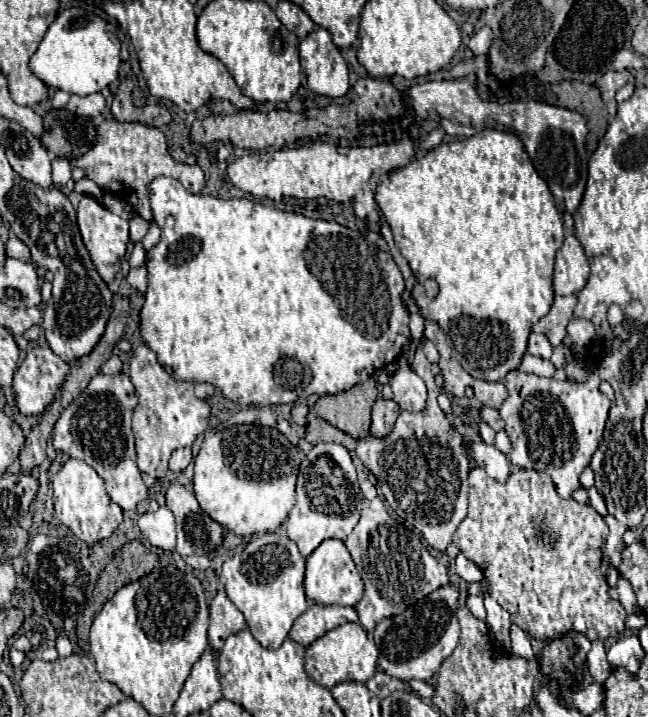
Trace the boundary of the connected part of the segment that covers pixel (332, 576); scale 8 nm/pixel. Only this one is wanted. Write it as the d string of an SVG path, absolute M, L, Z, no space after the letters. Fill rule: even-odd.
M324 540L312 556L306 560L306 580L304 580L306 596L316 602L316 604L342 604L342 606L354 606L362 592L364 592L364 582L360 578L360 572L354 566L354 560L340 540Z

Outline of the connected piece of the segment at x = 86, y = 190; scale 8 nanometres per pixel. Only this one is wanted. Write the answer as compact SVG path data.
M88 178L78 180L74 184L74 192L76 194L86 194L86 196L92 196L92 198L100 198L100 194L102 194L102 190L92 180L88 180Z

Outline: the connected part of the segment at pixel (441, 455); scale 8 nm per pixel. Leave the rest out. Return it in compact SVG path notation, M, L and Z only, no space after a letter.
M418 342L416 356L410 362L410 368L426 384L426 408L422 412L400 412L394 430L384 438L360 438L356 442L356 456L376 476L378 488L386 502L392 506L392 510L402 520L420 530L420 534L434 550L446 552L448 544L452 542L452 534L464 520L468 508L468 442L448 424L446 414L438 408L436 396L440 388L430 372L430 362L424 356L422 342Z

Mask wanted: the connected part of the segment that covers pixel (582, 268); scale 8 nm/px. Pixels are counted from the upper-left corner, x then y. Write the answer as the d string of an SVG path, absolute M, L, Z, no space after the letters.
M568 234L564 246L556 252L554 264L554 292L556 294L578 294L590 276L588 260L576 236Z

